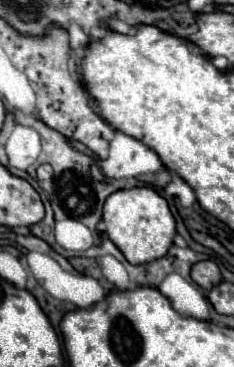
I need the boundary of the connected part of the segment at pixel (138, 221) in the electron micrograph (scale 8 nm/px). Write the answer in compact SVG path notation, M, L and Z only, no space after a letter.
M148 186L118 190L108 196L102 220L106 224L108 238L120 248L130 264L146 264L166 256L176 234L176 220L168 208L168 202Z

